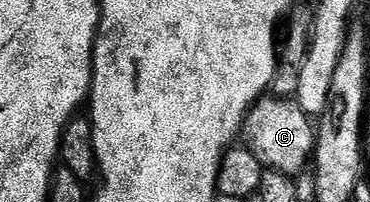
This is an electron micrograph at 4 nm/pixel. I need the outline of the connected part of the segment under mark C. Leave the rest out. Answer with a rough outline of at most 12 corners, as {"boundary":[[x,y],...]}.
{"boundary":[[291,97],[259,98],[242,146],[289,176],[314,154],[313,119]]}

